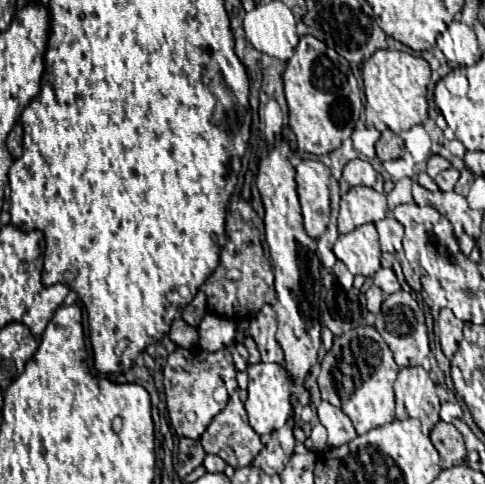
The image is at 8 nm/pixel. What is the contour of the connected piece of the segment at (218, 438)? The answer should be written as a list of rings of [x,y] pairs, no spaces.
[[[237,388],[231,396],[227,406],[221,410],[221,414],[217,414],[213,418],[213,422],[207,426],[207,430],[201,436],[201,445],[205,448],[207,454],[217,454],[221,456],[229,466],[235,468],[245,468],[249,466],[255,456],[261,452],[263,444],[259,440],[259,434],[249,426],[247,413],[244,407],[245,400],[247,399],[247,391]]]

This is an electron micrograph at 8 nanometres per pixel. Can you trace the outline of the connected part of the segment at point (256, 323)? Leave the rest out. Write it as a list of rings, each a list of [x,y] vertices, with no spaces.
[[[263,306],[255,318],[251,318],[251,328],[249,334],[257,342],[257,348],[261,352],[263,362],[283,362],[283,350],[279,348],[275,340],[275,330],[277,330],[277,318],[275,310],[271,306]]]

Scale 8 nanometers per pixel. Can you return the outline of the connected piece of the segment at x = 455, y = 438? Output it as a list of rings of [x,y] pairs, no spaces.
[[[437,422],[431,430],[431,442],[441,456],[441,468],[465,464],[465,442],[461,432],[447,422]]]

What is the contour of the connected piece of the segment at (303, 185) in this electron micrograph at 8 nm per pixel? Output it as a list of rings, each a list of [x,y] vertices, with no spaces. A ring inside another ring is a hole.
[[[301,160],[297,166],[297,194],[305,230],[311,238],[321,238],[329,224],[329,168],[319,160]]]

